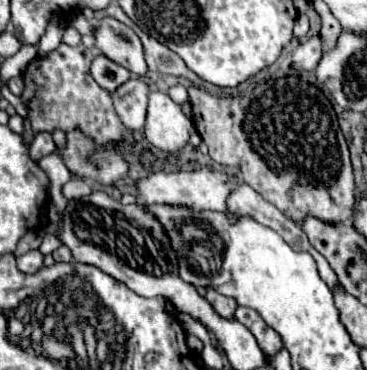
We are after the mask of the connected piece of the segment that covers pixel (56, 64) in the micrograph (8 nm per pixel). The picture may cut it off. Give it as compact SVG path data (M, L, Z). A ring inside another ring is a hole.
M60 43L58 49L54 49L46 57L34 59L28 65L26 73L22 75L24 79L22 101L28 107L34 133L38 131L52 133L54 129L62 129L66 133L78 127L86 135L94 137L98 145L104 145L108 141L118 143L132 141L130 131L118 121L118 115L114 113L112 95L104 87L100 87L90 73L92 59L94 59L92 53L84 45L70 47Z

